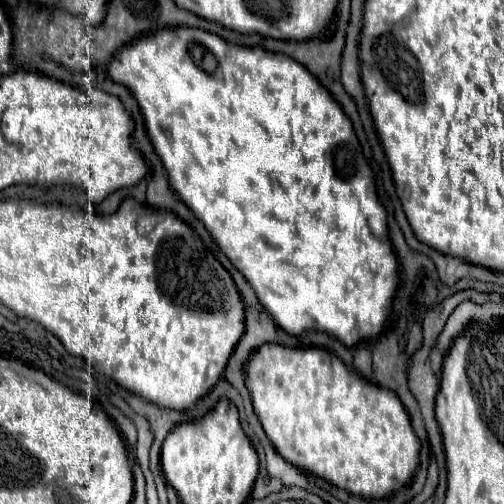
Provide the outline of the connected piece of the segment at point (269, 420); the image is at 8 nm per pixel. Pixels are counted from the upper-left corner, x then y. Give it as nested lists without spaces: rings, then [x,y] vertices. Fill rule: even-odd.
[[[262,345],[244,363],[244,377],[252,397],[254,413],[266,437],[294,467],[310,471],[364,499],[382,499],[402,489],[412,479],[418,467],[420,443],[412,431],[404,405],[396,393],[384,387],[374,389],[378,385],[372,385],[360,375],[350,373],[334,353],[318,347],[300,349],[284,345]]]

